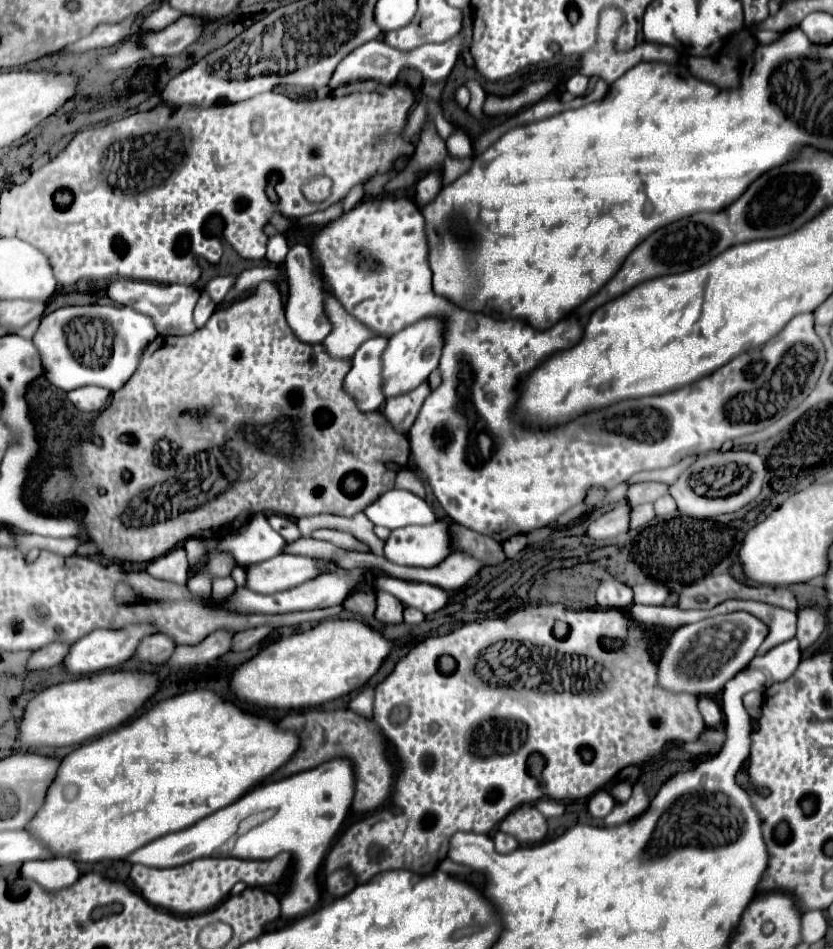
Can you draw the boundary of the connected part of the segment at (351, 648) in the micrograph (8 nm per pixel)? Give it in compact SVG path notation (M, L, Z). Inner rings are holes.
M334 619L324 621L316 625L310 631L292 633L290 637L284 637L280 641L268 643L260 653L256 653L252 659L236 667L228 679L230 691L236 695L238 701L260 707L260 709L306 709L306 707L318 707L326 701L332 701L336 697L342 697L360 685L364 685L380 667L384 657L388 655L392 643L378 631L370 629L368 625L356 621L356 619Z

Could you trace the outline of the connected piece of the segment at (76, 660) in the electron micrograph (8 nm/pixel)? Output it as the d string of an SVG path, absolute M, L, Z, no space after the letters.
M128 625L128 629L124 627L120 631L96 629L88 635L84 635L80 641L72 643L68 657L64 657L64 661L62 661L62 667L64 667L64 671L68 671L72 675L88 675L88 673L96 673L102 669L114 669L132 657L134 649L142 637L152 635L152 633L154 633L154 627L150 627L150 625Z

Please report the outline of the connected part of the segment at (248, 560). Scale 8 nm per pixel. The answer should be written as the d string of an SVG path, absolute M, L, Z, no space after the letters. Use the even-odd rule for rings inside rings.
M257 513L251 517L250 523L244 527L224 535L220 539L220 549L230 551L236 559L236 567L232 571L232 577L238 587L244 585L246 567L256 561L266 561L274 555L280 555L284 551L286 541L276 533L263 513Z

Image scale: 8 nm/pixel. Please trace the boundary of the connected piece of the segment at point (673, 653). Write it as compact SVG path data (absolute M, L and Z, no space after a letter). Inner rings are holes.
M726 613L726 615L716 615L712 619L704 619L698 623L682 625L676 629L668 641L668 645L662 649L660 661L658 661L658 685L662 689L674 691L674 693L692 693L692 695L714 695L718 693L728 679L732 679L740 669L744 669L750 659L756 655L756 649L766 637L766 625L756 619L750 613Z

